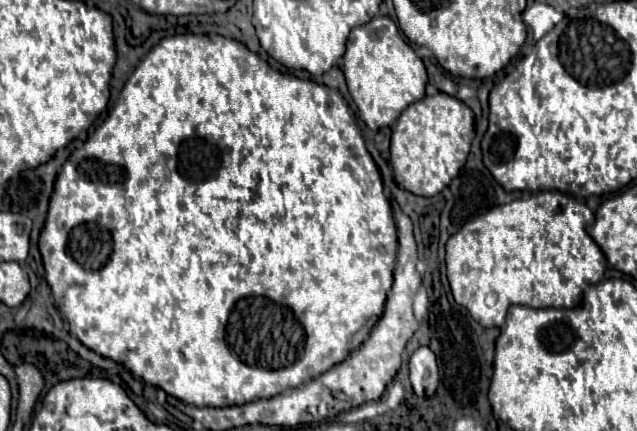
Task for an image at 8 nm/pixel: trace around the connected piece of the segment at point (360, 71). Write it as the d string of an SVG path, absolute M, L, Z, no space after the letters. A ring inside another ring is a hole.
M376 15L364 27L352 29L344 53L344 77L362 121L372 131L392 125L410 103L420 101L428 81L422 59L402 39L396 23L382 15Z

